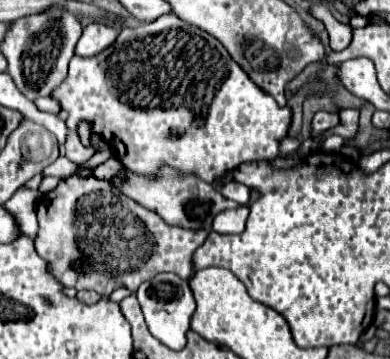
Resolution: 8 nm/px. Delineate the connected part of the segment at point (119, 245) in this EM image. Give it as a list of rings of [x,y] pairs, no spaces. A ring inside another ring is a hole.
[[[94,176],[86,180],[64,178],[58,192],[38,200],[36,210],[38,234],[34,244],[38,256],[48,262],[48,272],[66,288],[94,290],[102,296],[112,294],[116,288],[128,288],[134,294],[142,282],[158,272],[174,272],[188,280],[194,270],[192,254],[208,236],[208,230],[184,230],[164,224],[156,212],[122,196],[110,182],[100,182]]]

